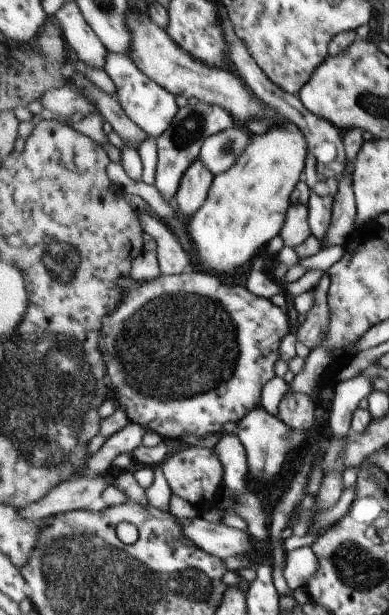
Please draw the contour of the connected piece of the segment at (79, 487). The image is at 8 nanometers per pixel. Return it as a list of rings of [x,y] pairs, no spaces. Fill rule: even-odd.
[[[112,475],[110,476],[97,476],[92,478],[72,478],[70,481],[63,481],[58,486],[55,486],[50,493],[44,495],[44,498],[40,498],[38,502],[34,502],[30,506],[24,506],[20,510],[20,516],[28,520],[44,520],[47,517],[53,515],[66,513],[68,511],[79,511],[79,510],[92,510],[100,511],[106,509],[104,504],[104,490],[108,488],[109,484],[112,484]]]

